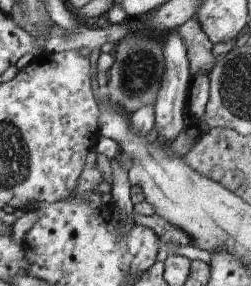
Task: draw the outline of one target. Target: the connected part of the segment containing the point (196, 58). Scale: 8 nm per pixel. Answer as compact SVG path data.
M198 18L189 19L177 30L178 34L182 36L184 44L186 44L192 79L196 74L208 75L215 64L215 57L212 54L213 45L208 36L202 31Z

